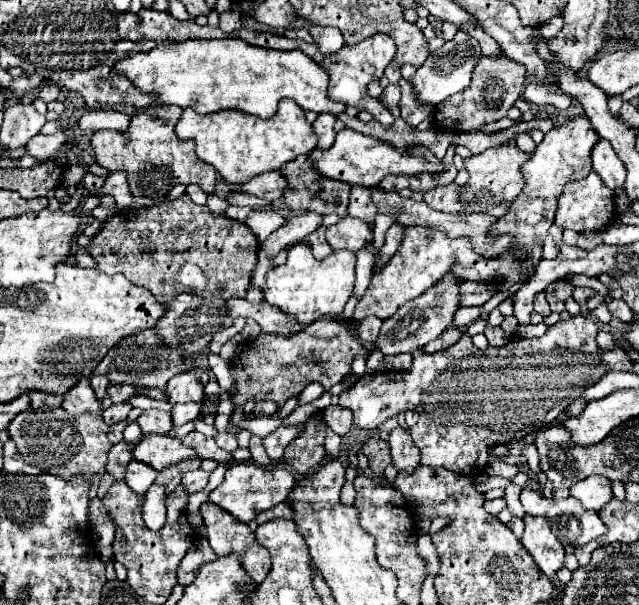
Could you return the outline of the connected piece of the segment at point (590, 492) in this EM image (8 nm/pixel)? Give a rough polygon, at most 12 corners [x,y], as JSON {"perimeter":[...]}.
{"perimeter":[[604,475],[574,483],[570,493],[600,511],[614,497]]}

